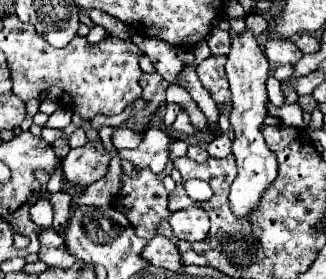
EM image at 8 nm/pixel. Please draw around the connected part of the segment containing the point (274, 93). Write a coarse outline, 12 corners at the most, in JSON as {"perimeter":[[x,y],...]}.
{"perimeter":[[270,76],[266,81],[269,100],[276,107],[284,104],[281,82]]}

